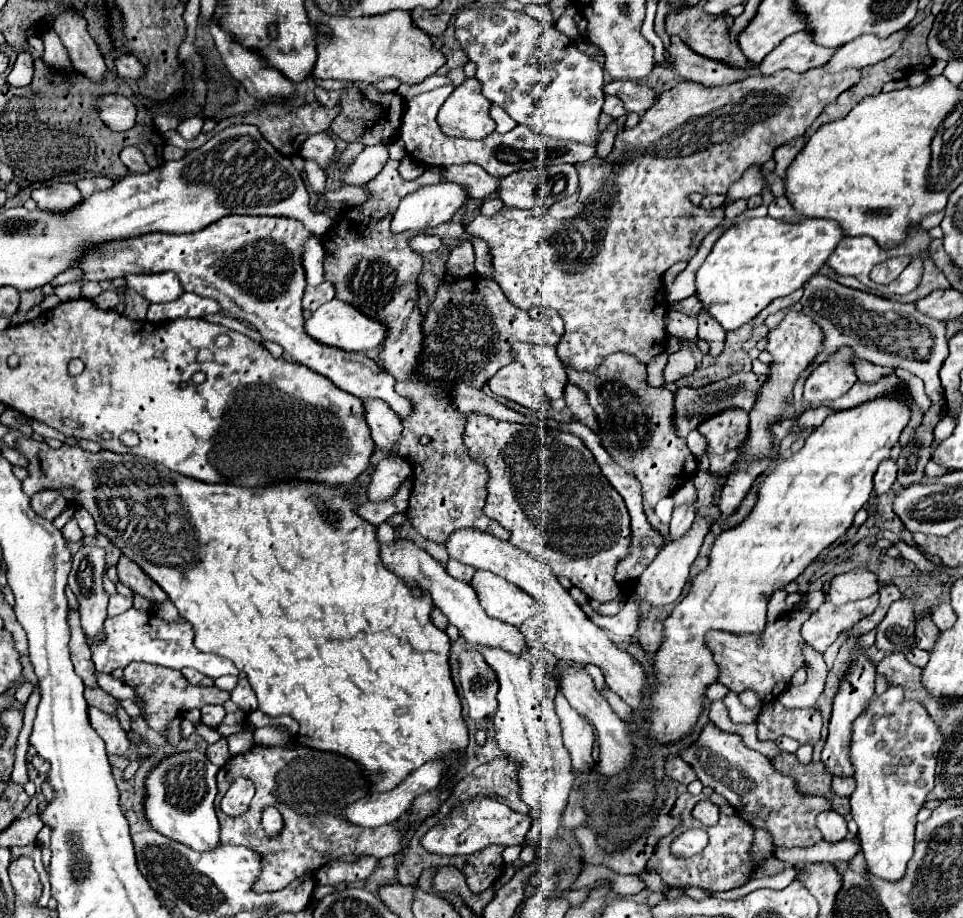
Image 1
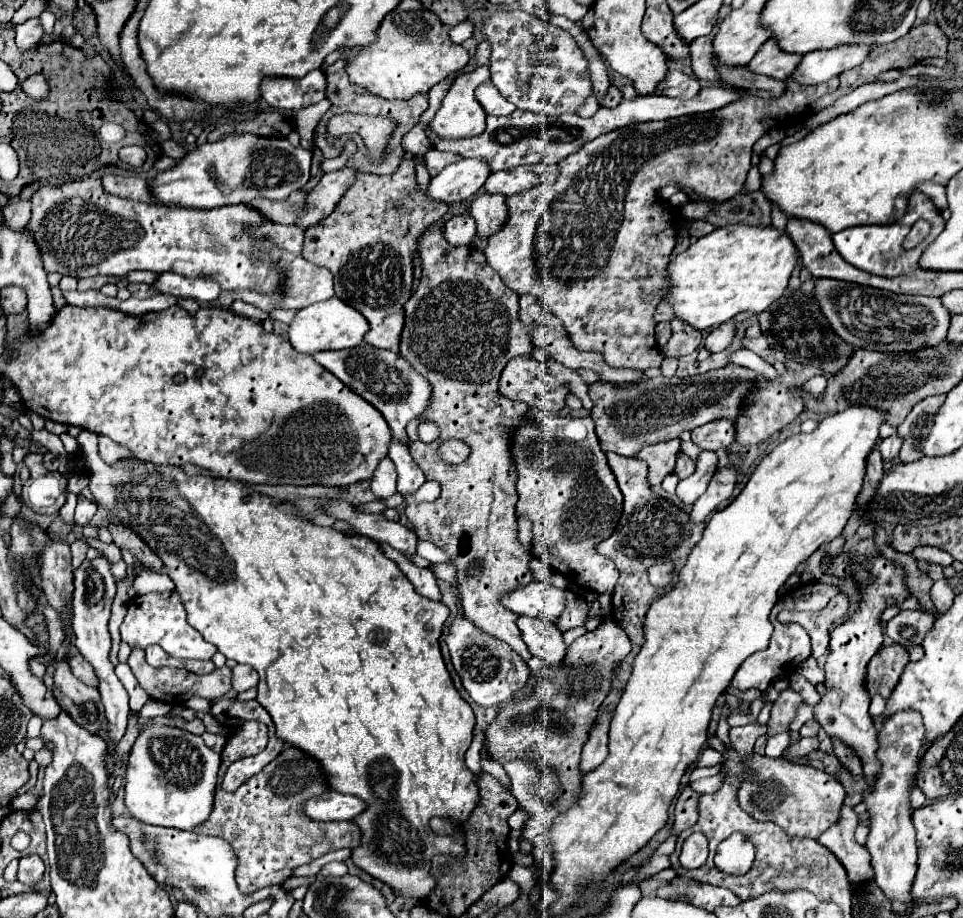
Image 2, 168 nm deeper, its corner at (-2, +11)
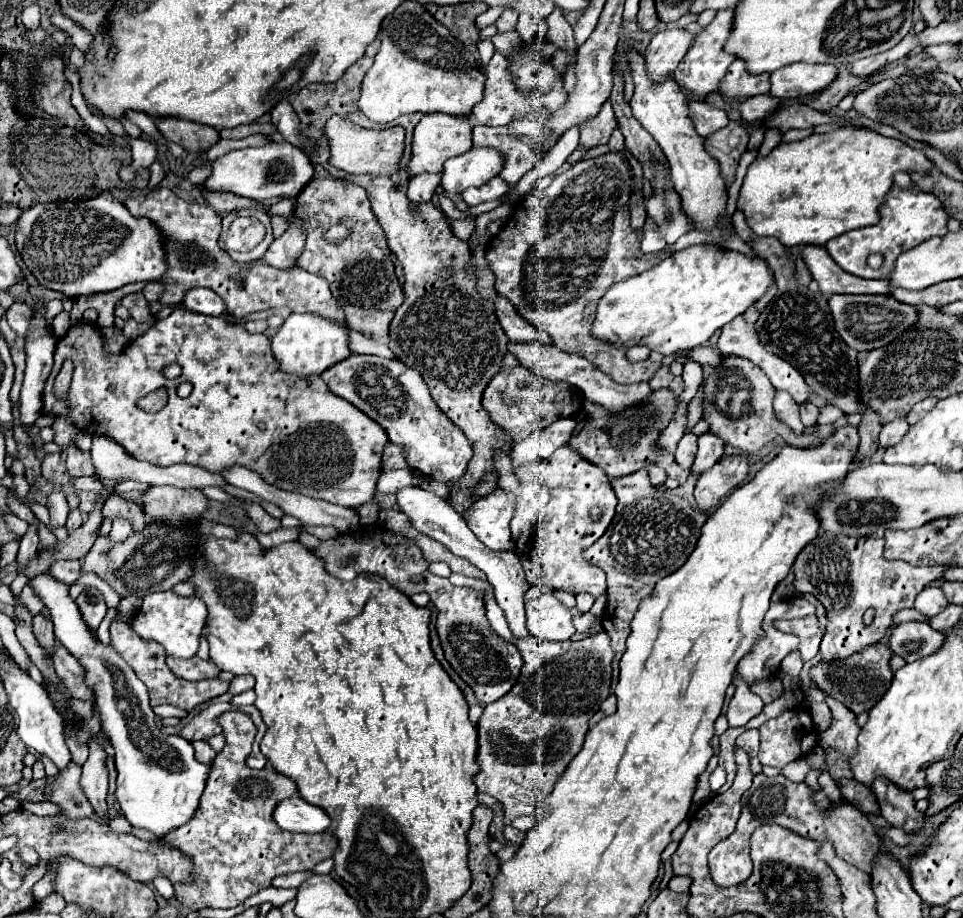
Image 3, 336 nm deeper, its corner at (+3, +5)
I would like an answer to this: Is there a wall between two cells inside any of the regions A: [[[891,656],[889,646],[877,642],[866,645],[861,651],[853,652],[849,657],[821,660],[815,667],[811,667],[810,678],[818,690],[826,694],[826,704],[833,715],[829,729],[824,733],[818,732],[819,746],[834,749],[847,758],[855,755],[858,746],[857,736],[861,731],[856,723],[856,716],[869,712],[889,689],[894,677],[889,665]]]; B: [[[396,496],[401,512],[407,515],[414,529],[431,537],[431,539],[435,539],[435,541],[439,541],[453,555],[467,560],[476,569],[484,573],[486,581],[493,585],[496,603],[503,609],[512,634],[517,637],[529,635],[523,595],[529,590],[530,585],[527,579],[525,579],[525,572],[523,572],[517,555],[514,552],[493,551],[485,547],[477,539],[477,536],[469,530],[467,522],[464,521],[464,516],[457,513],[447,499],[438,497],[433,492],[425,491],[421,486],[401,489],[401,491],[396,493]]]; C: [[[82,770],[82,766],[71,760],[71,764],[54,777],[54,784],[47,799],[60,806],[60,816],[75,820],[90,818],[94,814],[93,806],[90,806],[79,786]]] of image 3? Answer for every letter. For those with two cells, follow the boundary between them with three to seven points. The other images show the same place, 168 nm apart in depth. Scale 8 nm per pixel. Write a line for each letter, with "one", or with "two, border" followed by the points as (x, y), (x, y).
A: two, border (826, 696), (842, 702), (856, 715)
B: one
C: one

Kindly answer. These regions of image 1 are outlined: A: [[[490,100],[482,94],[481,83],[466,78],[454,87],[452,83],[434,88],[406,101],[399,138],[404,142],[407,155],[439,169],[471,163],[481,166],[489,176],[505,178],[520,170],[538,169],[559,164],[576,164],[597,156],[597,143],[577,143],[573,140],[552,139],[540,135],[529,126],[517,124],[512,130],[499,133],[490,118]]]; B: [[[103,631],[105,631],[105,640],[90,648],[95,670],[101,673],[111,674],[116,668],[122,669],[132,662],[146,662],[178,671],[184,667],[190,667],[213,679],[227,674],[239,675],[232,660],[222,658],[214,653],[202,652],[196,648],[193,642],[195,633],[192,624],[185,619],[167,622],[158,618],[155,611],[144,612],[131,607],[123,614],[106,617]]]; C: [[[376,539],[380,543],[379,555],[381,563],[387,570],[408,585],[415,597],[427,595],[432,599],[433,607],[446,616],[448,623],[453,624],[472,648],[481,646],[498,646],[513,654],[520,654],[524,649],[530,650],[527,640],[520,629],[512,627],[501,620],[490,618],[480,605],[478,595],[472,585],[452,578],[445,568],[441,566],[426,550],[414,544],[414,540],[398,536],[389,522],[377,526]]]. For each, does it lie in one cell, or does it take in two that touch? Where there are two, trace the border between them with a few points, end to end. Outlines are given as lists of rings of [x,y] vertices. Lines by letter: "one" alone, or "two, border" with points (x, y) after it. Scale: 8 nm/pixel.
A: two, border (454, 87), (438, 107), (438, 126), (447, 135), (468, 139), (479, 139), (494, 131)
B: one
C: one

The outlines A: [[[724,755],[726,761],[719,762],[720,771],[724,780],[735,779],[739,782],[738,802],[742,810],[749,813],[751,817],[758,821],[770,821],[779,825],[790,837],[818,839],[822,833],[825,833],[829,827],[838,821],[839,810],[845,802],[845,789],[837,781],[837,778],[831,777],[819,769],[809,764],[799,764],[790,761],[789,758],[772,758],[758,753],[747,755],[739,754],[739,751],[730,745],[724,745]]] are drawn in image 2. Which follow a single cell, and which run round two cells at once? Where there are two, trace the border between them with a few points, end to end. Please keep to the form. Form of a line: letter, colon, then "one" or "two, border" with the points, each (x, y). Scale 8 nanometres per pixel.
A: one

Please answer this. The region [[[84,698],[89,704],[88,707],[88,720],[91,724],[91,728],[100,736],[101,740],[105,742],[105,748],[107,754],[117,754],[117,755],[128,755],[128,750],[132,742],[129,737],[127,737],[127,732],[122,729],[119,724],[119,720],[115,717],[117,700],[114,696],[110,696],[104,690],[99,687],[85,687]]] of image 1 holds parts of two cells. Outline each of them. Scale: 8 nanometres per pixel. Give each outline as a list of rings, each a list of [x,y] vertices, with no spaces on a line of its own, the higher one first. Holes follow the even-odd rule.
[[[85,687],[84,698],[89,706],[93,706],[107,712],[108,715],[115,716],[117,700],[114,696],[110,696],[99,687]]]
[[[89,706],[88,720],[91,728],[100,736],[101,740],[104,740],[108,755],[128,755],[127,751],[132,740],[127,737],[127,732],[122,729],[115,716]]]

